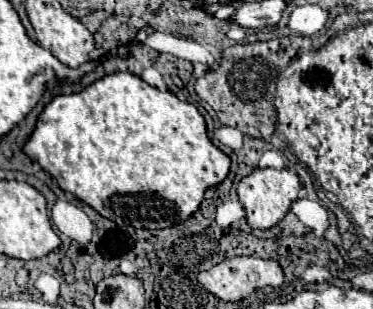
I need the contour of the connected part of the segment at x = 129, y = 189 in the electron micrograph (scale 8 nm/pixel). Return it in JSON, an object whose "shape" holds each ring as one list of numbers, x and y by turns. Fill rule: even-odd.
{"shape":[[129,72,105,76,79,94,55,96,39,116,23,152,39,162,63,192,75,194,103,218,147,230,185,222,199,210,205,190,219,186,231,168,229,156,209,140,205,118,193,104,181,102,173,92,161,92]]}

